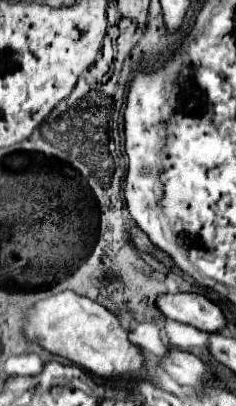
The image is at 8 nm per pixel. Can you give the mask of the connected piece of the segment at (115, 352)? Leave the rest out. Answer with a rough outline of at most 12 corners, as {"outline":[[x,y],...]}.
{"outline":[[62,291],[26,311],[24,335],[100,377],[140,377],[118,317]]}

